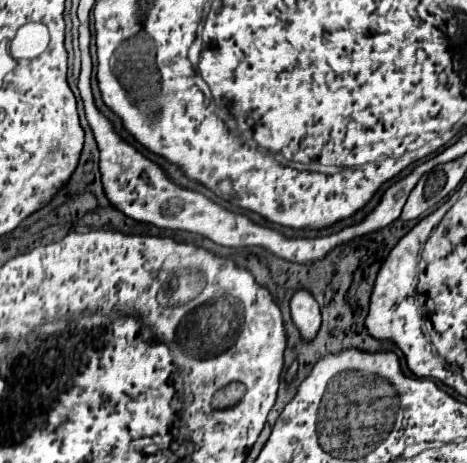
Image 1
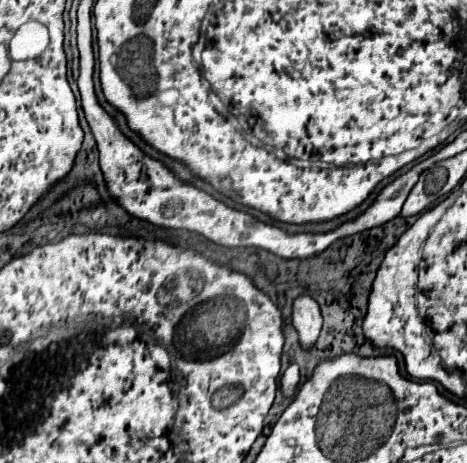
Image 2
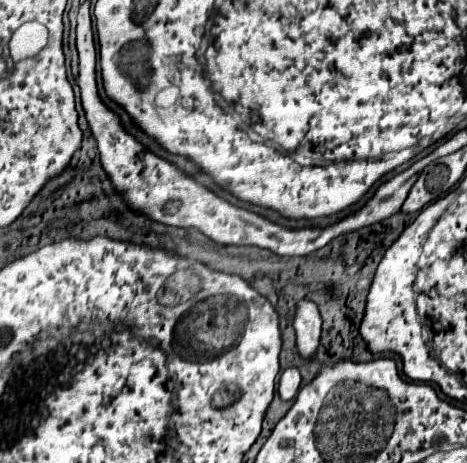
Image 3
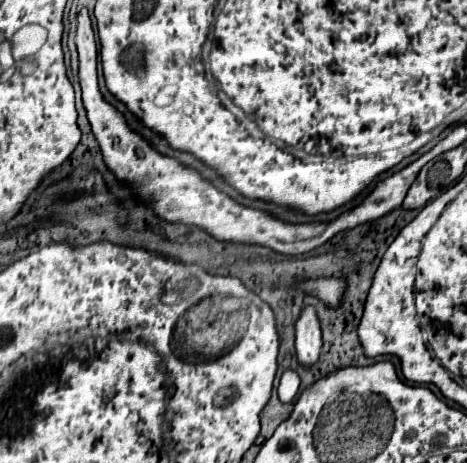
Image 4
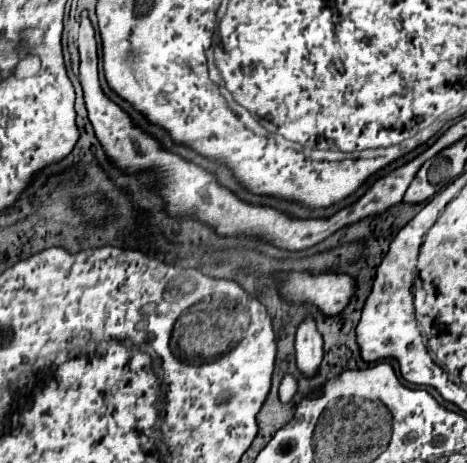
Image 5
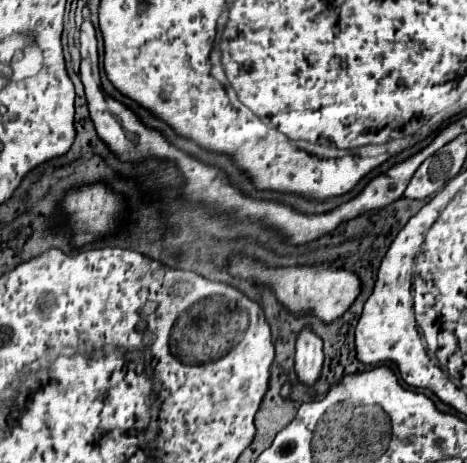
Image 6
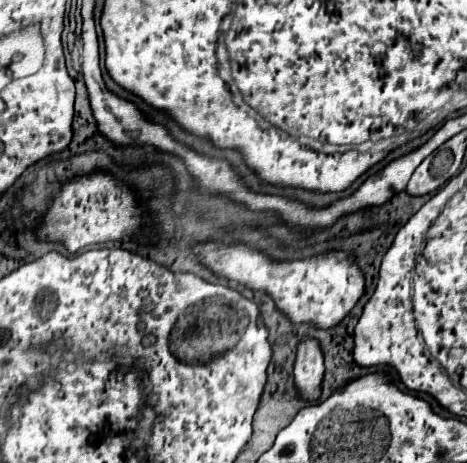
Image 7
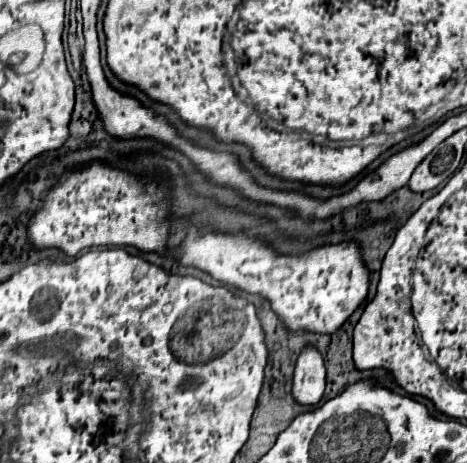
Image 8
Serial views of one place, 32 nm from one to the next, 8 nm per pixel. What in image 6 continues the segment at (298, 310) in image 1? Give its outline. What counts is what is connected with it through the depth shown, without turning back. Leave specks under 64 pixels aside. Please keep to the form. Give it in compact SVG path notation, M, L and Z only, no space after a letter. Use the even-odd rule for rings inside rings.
M302 330L296 342L296 376L298 382L312 388L322 374L322 340L310 330Z

